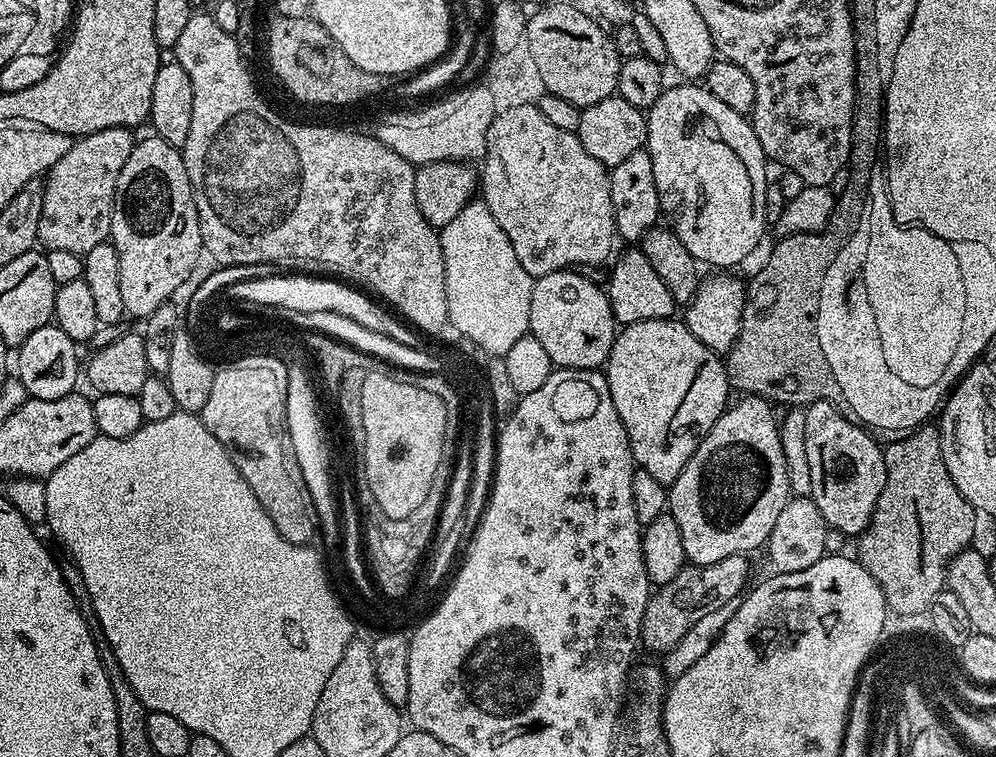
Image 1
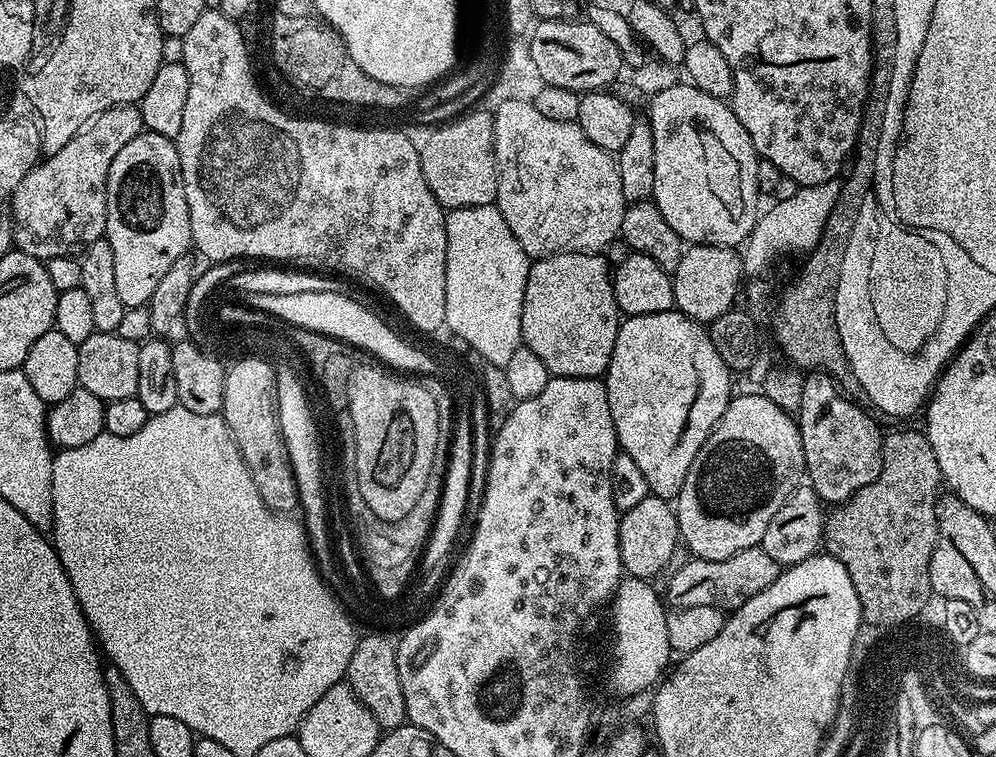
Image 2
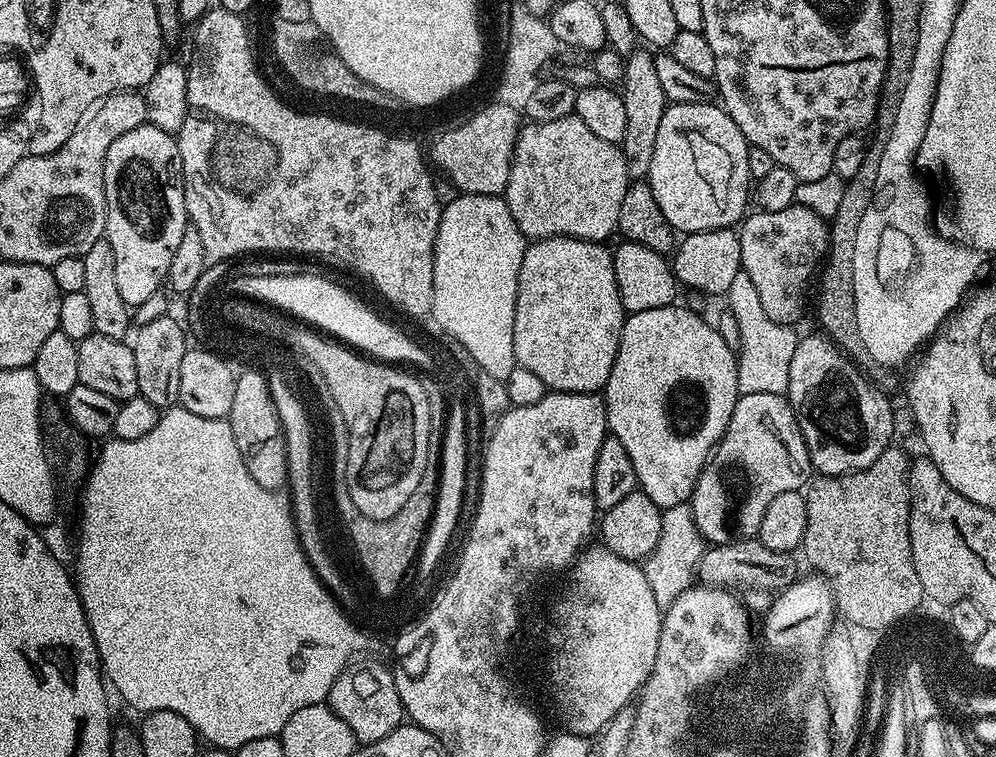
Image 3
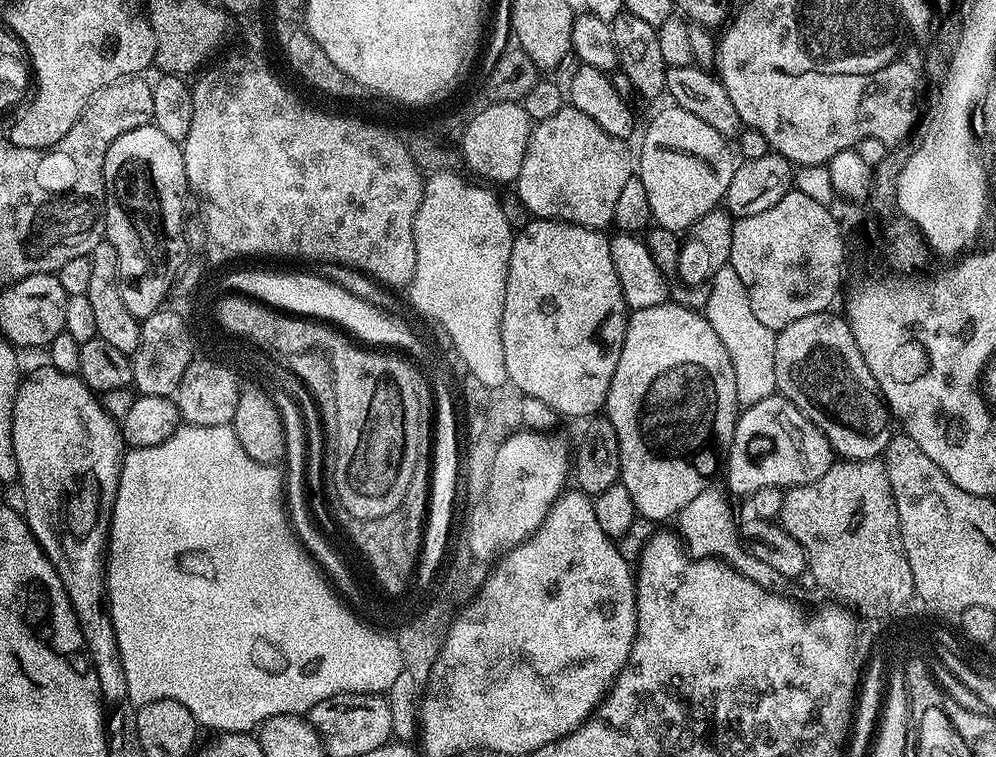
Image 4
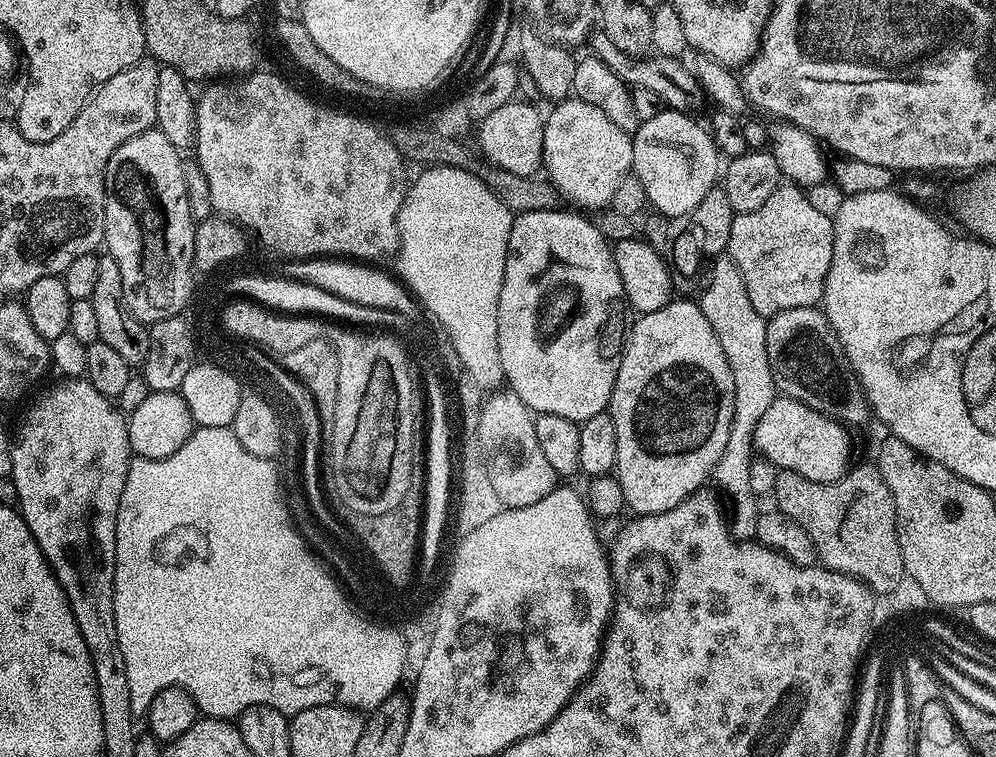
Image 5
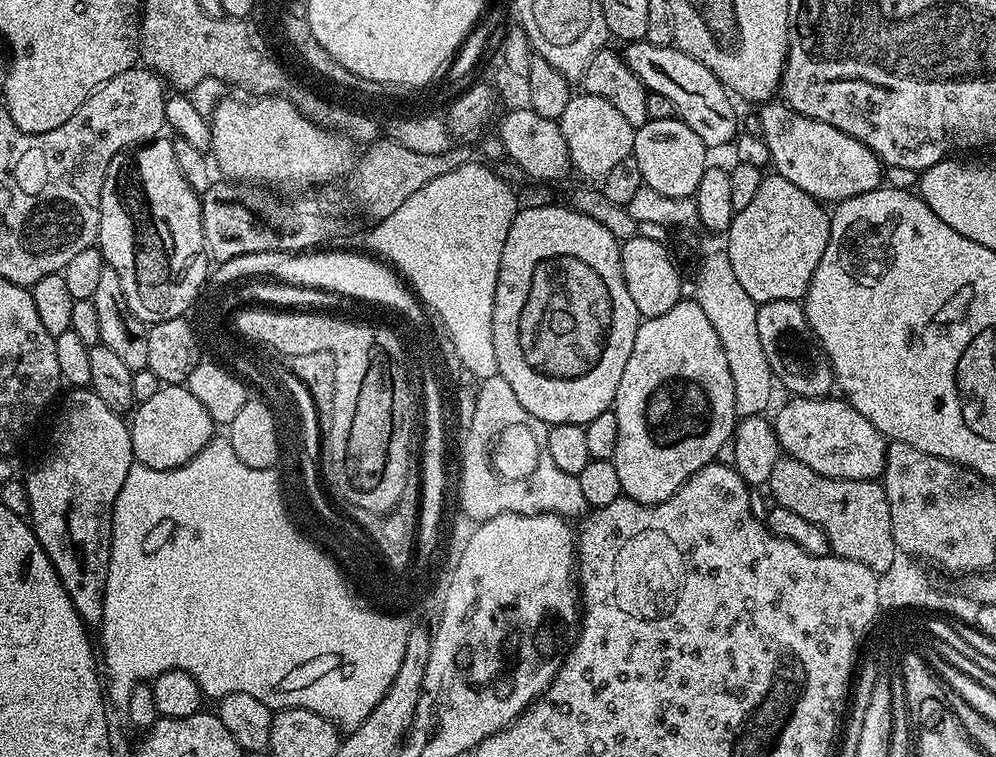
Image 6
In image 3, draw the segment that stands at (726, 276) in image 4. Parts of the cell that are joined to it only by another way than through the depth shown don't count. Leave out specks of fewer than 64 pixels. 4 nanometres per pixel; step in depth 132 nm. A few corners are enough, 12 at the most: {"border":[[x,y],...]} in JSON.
{"border":[[750,274],[726,301],[743,394],[784,396],[798,332],[762,310]]}

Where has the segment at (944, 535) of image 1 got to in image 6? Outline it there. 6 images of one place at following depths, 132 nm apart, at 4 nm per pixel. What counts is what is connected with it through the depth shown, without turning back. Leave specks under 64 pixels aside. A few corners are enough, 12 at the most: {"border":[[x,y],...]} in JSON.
{"border":[[787,454],[766,485],[831,555],[881,574],[898,549],[883,483]]}

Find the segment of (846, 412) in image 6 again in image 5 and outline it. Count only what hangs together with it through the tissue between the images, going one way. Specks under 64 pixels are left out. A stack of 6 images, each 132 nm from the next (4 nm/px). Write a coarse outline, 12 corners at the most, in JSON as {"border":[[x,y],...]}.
{"border":[[780,394],[754,430],[763,459],[810,482],[848,473],[849,429]]}

